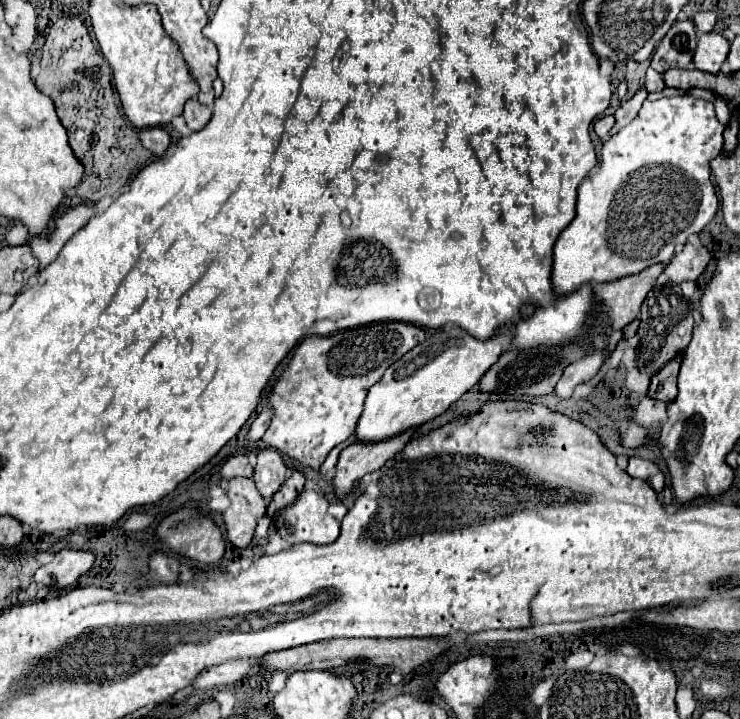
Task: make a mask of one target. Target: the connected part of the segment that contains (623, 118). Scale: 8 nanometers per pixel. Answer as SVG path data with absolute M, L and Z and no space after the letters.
M643 86L643 88L639 88L639 90L633 94L633 98L629 98L627 102L623 102L623 104L617 108L617 112L615 112L617 124L613 126L613 130L609 132L609 136L613 136L617 130L621 130L623 126L627 126L627 124L635 118L637 110L643 106L643 102L647 100L647 96L649 96L649 92L647 92L645 86Z

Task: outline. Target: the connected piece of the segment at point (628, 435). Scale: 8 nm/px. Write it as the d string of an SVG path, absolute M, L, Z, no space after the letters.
M629 422L627 430L623 430L623 444L629 446L629 448L637 448L641 444L647 442L647 434L645 434L645 428L635 424L635 422Z

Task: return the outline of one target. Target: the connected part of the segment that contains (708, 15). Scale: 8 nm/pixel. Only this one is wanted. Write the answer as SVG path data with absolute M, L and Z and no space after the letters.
M695 12L695 16L693 16L693 22L697 24L697 32L699 32L699 34L711 32L715 20L717 20L715 12Z

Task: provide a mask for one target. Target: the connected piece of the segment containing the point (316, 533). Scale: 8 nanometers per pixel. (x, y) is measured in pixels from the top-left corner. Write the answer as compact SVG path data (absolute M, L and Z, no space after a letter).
M303 490L297 502L275 518L277 532L289 544L331 544L339 536L339 520L327 512L329 502L315 490Z

